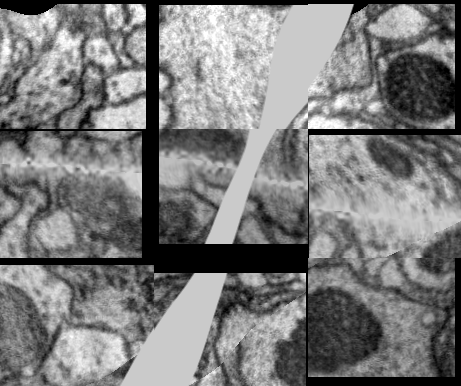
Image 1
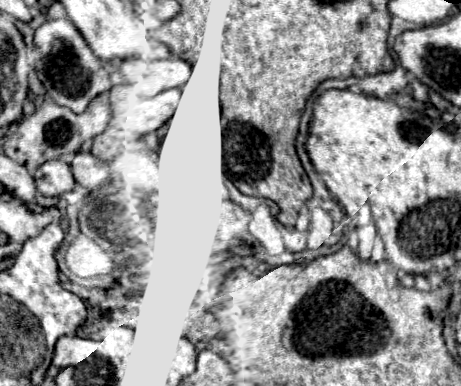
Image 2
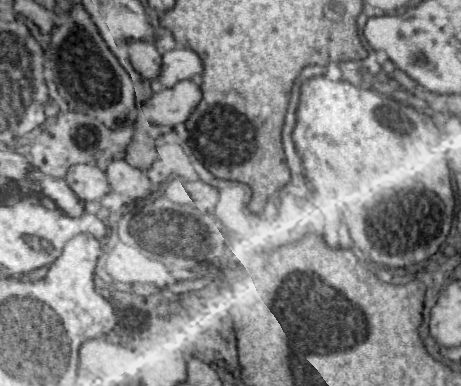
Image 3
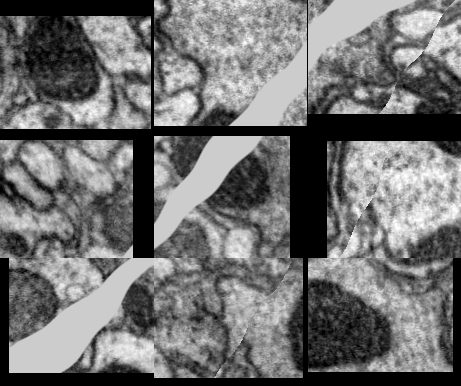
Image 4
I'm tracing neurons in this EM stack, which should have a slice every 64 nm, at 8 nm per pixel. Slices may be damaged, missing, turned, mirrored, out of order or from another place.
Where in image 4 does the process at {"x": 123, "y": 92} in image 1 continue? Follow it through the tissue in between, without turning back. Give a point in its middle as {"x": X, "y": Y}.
{"x": 186, "y": 73}

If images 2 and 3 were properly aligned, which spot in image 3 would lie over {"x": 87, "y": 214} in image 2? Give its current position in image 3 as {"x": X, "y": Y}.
{"x": 121, "y": 220}

